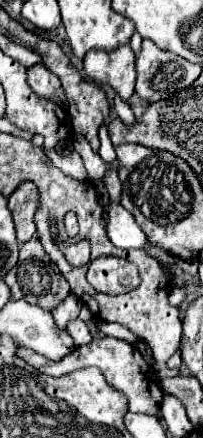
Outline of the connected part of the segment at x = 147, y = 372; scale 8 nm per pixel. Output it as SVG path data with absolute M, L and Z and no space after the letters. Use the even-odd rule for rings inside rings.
M101 337L101 339L93 339L91 343L87 345L81 345L77 347L77 351L73 351L73 355L65 355L63 359L59 361L51 361L51 359L45 359L43 355L37 355L33 351L25 351L23 347L19 347L17 351L19 357L23 357L29 365L33 365L35 369L39 369L41 373L45 375L65 375L73 369L81 369L81 367L99 367L103 377L107 379L107 383L121 391L125 397L127 397L127 403L129 403L129 411L133 413L151 413L151 415L157 415L159 407L161 407L161 401L163 401L163 391L161 391L161 381L157 379L157 373L151 365L147 365L141 357L141 353L137 351L135 345L123 341L123 339L117 339L117 337ZM149 389L153 389L153 393L149 393Z

